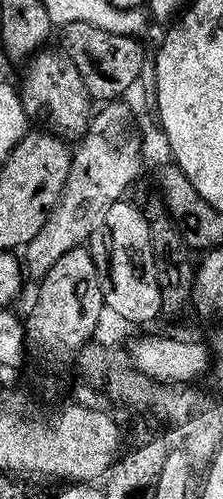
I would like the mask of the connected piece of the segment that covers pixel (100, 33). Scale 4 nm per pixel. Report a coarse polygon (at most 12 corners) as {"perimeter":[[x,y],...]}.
{"perimeter":[[65,23],[60,50],[91,99],[121,99],[148,54],[137,37]]}

